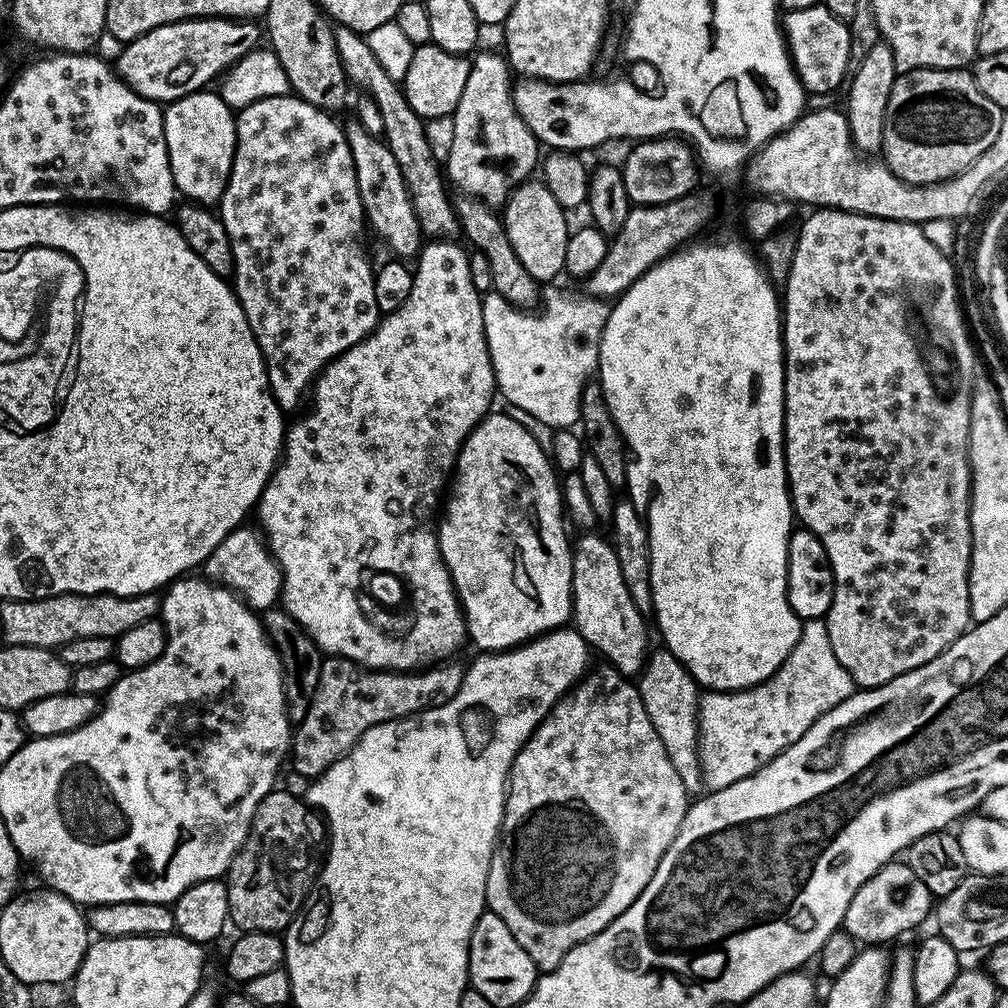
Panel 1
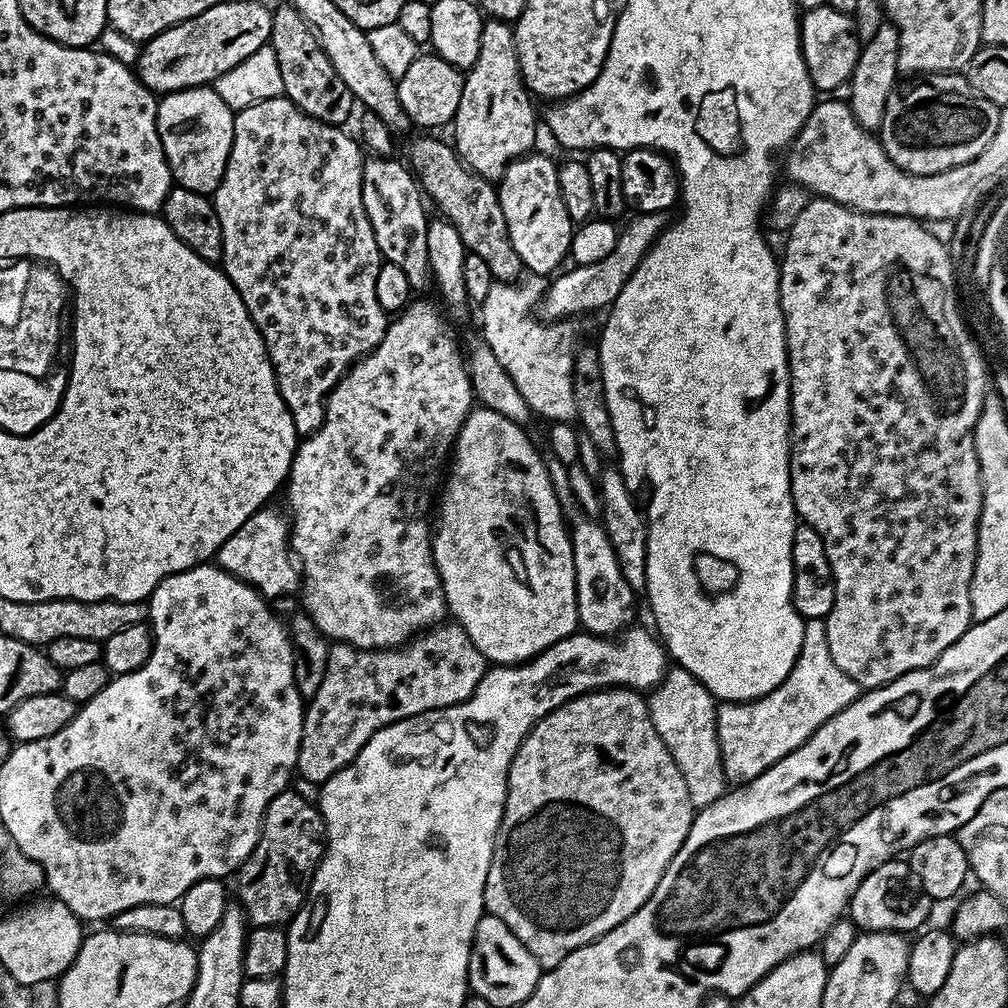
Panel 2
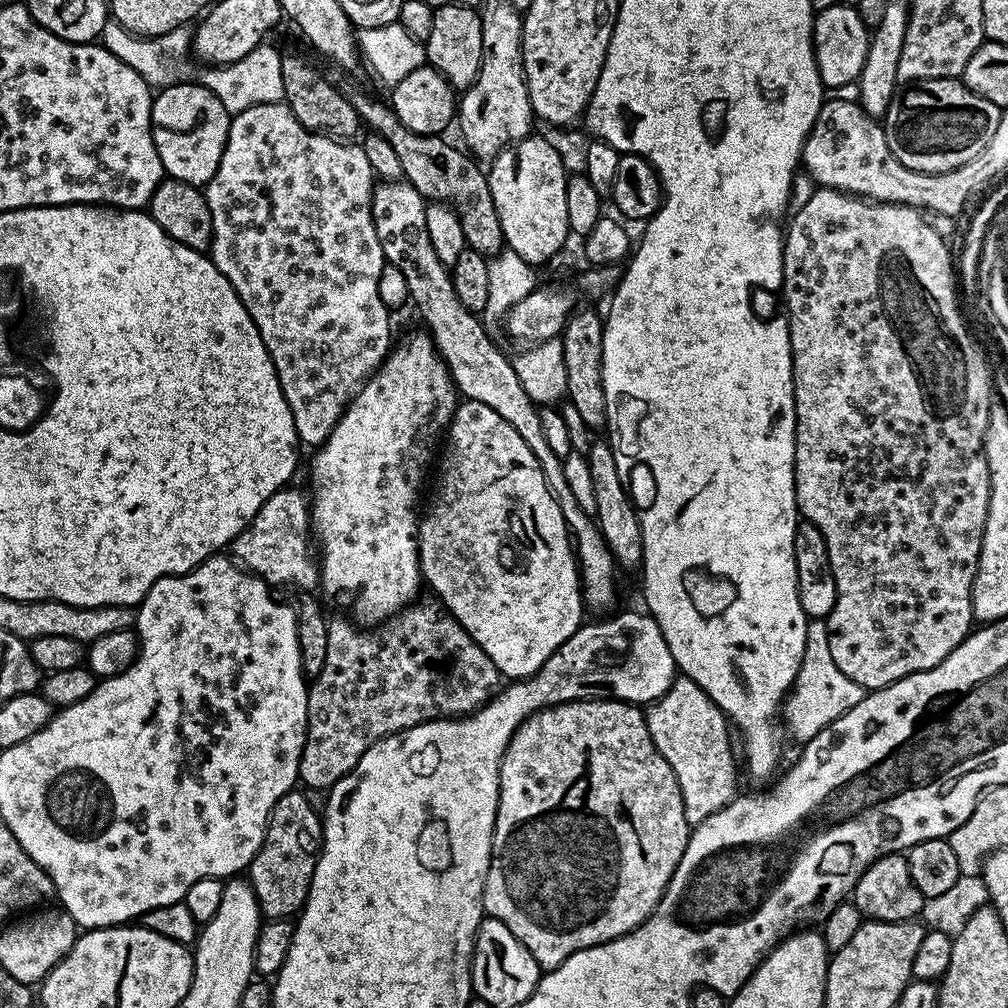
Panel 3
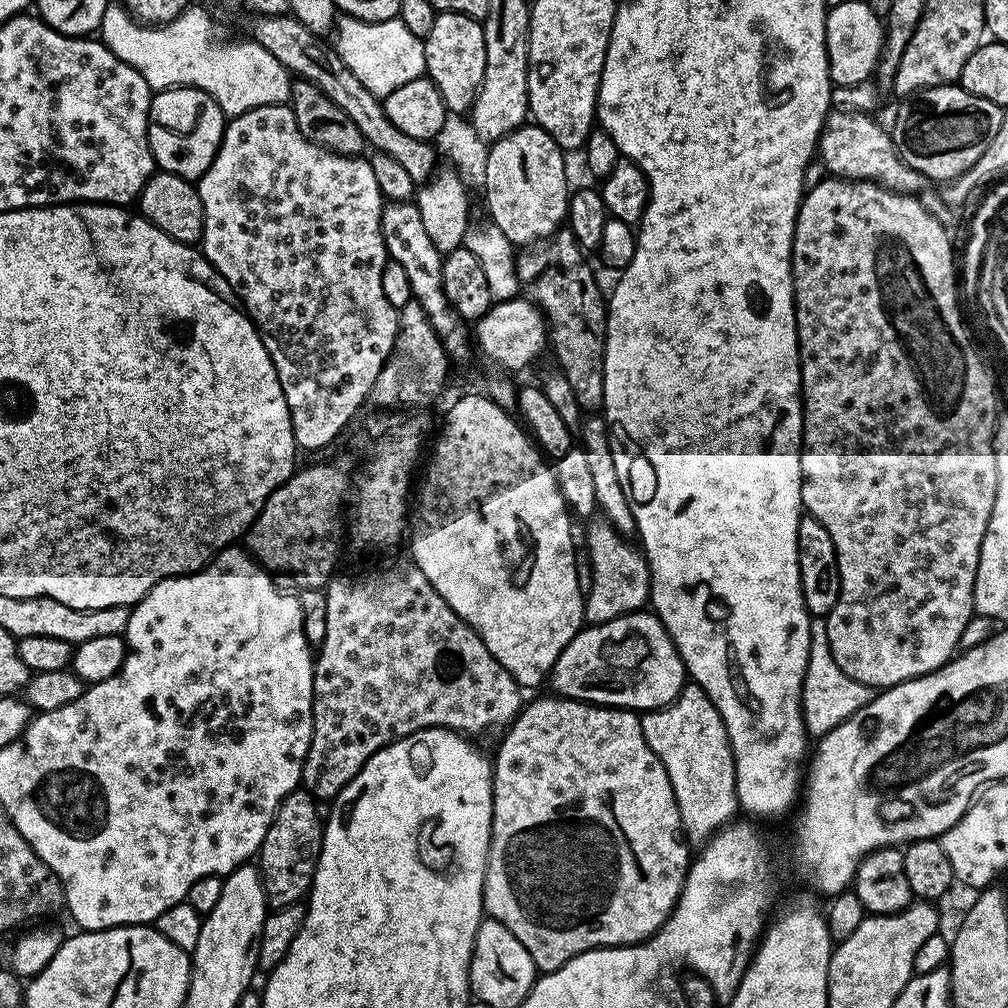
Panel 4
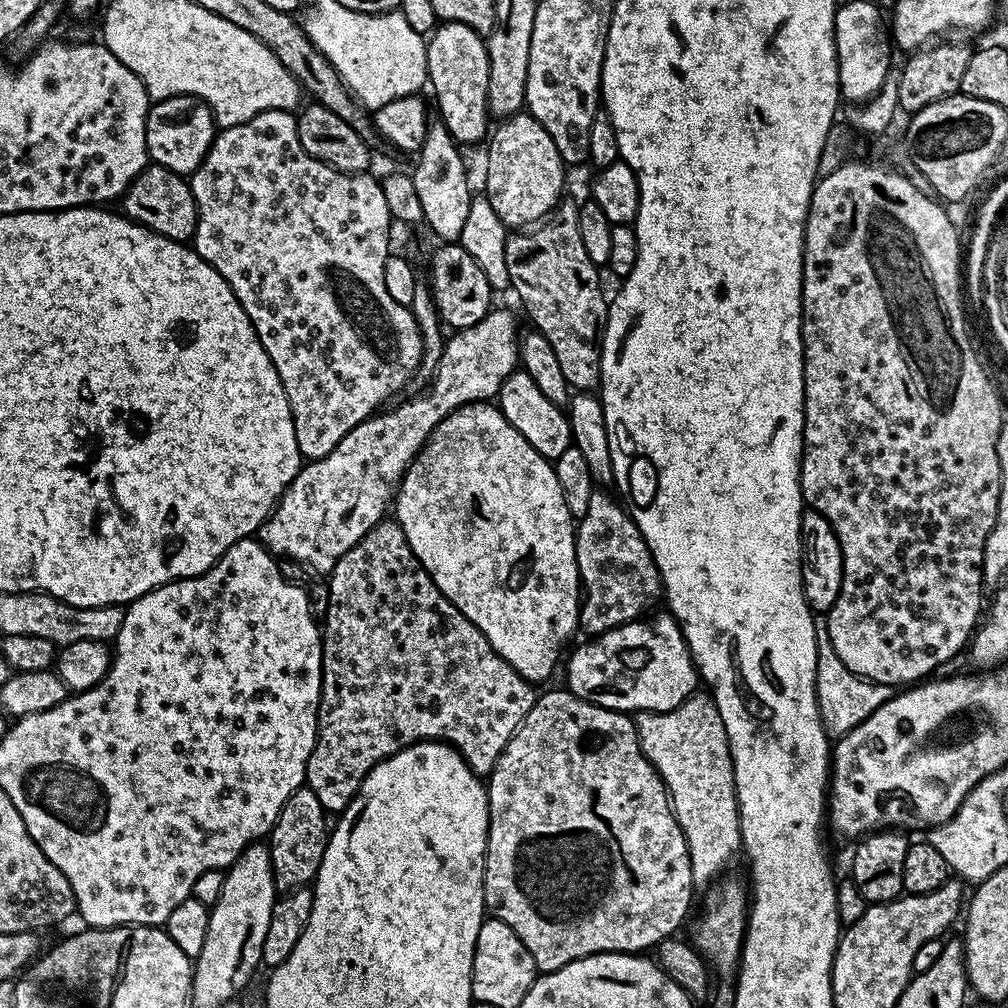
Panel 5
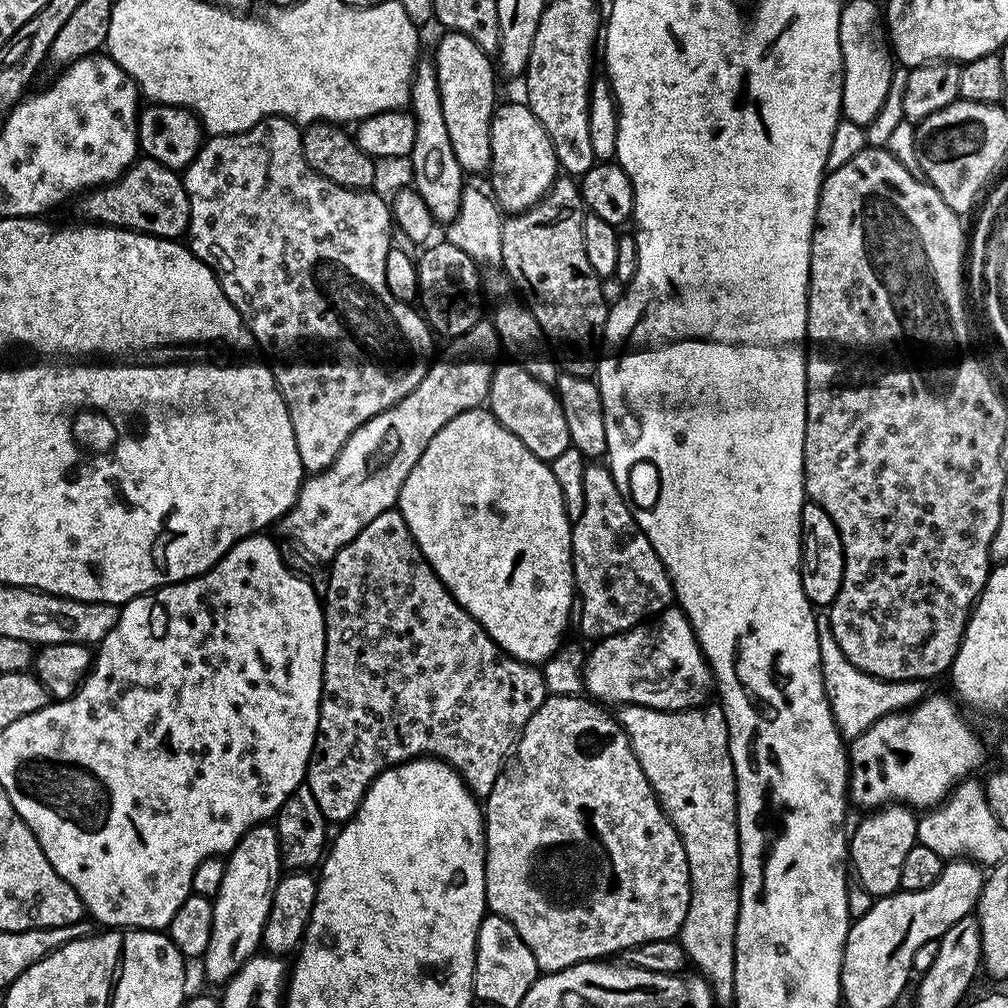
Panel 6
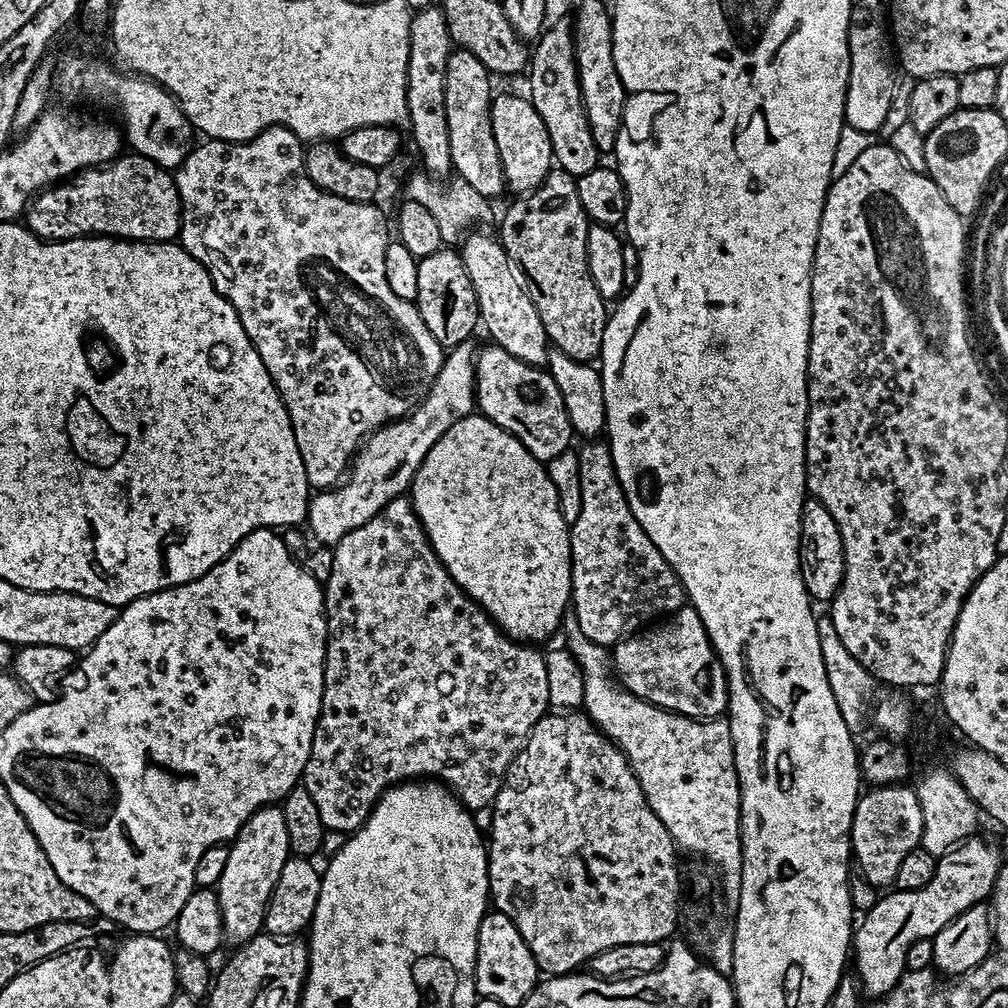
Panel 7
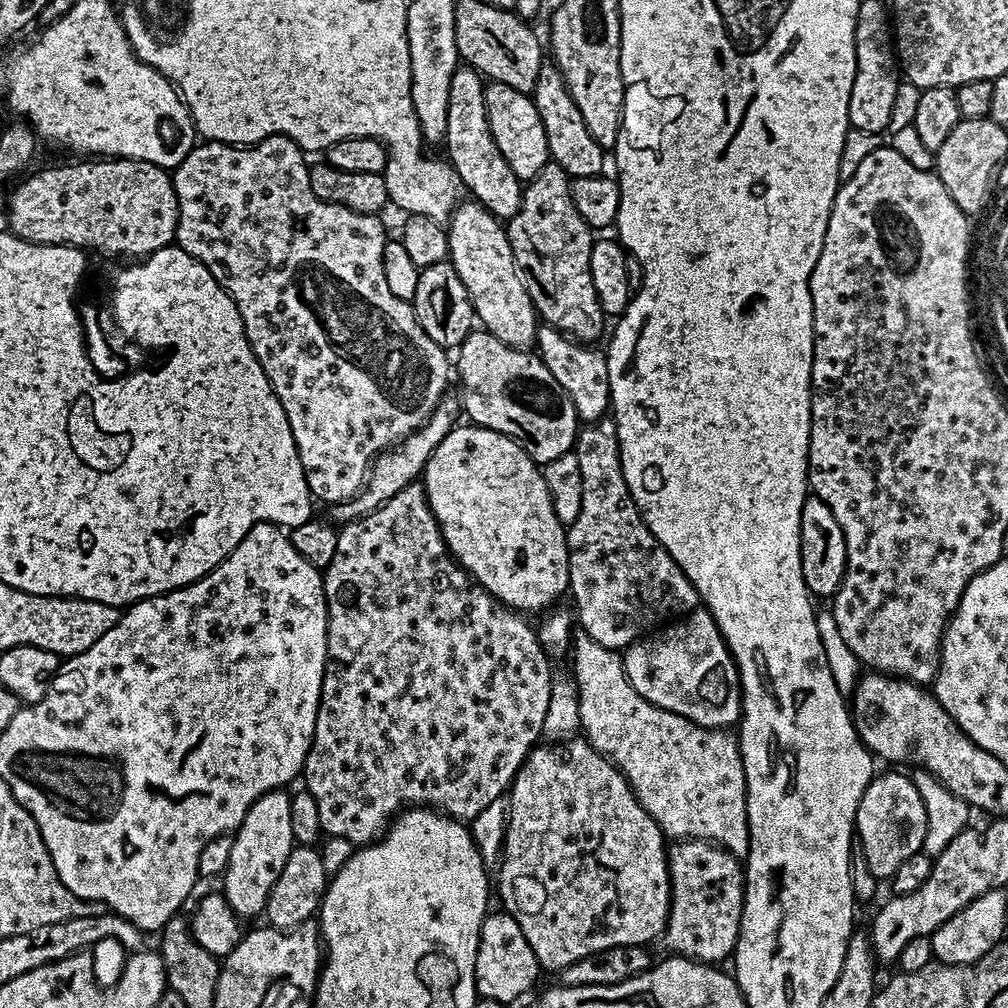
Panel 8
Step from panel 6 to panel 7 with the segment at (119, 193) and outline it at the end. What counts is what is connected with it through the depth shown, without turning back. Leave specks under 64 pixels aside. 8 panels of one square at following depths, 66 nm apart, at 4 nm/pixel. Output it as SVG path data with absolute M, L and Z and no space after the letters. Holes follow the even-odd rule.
M121 154L101 167L85 168L32 197L26 209L26 226L44 240L98 235L114 236L118 240L172 242L180 235L176 178L150 158Z

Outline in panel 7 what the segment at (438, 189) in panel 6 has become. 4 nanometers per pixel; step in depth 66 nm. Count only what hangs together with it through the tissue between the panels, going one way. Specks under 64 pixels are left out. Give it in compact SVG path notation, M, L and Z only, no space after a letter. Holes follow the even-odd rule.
M433 6L419 9L410 22L410 54L406 82L407 127L412 128L412 140L416 143L416 152L420 155L421 162L424 163L423 171L433 178L447 177L453 171L450 158L450 126L446 126L446 62L453 50L452 36L448 33L443 8Z

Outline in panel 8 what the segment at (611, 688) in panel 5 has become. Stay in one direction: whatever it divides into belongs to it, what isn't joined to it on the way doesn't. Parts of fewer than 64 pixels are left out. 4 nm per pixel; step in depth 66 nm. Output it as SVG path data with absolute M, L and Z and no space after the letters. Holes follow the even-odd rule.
M697 606L687 616L669 623L663 632L664 636L645 635L623 649L622 659L630 686L634 686L634 690L638 690L638 694L642 694L642 698L654 706L685 716L703 728L731 729L731 724L733 727L740 719L740 676L712 615L707 608Z

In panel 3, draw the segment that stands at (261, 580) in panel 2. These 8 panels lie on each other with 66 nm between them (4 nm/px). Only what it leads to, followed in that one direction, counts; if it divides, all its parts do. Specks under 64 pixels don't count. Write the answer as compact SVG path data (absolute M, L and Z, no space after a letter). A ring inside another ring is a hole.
M292 487L281 488L260 507L252 523L232 541L230 552L247 571L261 576L269 586L293 584L300 588L296 590L312 590L320 583L320 566L310 539L310 500Z

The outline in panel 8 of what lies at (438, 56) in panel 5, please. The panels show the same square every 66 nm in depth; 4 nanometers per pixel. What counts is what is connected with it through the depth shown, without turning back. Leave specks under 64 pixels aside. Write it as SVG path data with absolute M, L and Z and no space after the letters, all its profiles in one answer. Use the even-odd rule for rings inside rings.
M467 66L457 67L454 78L450 78L450 110L446 121L443 147L448 148L447 159L450 161L453 170L458 174L461 185L467 191L469 188L473 192L469 193L474 197L476 203L482 205L487 212L491 212L493 216L501 221L507 222L520 205L522 181L516 177L514 170L510 170L506 158L502 158L502 154L490 134L490 122L488 121L486 98L484 97L485 87L485 81L479 72Z

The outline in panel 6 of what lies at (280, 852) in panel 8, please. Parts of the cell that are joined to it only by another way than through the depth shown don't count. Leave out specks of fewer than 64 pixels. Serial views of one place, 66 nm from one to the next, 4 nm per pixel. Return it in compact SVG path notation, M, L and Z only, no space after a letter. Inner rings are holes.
M271 823L255 824L251 830L237 842L236 847L226 856L226 874L222 874L222 886L216 892L212 905L212 929L210 942L202 957L204 972L217 986L227 984L228 979L238 971L252 956L257 955L264 939L266 918L270 914L272 889L282 875L280 862L280 843L275 827Z

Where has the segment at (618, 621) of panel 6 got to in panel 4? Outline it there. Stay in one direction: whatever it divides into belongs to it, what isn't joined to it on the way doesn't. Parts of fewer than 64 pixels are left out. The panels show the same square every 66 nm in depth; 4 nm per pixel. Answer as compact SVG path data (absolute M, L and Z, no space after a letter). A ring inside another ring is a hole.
M592 518L587 524L584 544L588 547L588 564L592 567L592 585L589 588L587 585L584 597L585 621L589 625L605 624L619 616L641 611L649 603L652 594L652 575L648 569L648 559L610 521Z

